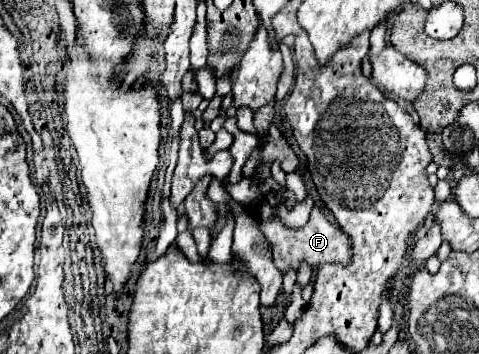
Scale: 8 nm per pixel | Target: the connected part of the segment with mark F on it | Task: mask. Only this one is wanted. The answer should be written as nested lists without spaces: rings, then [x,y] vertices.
[[[313,206],[311,218],[303,228],[287,228],[283,224],[283,220],[279,218],[279,214],[275,212],[275,208],[273,208],[273,216],[267,222],[261,220],[255,210],[249,210],[249,214],[257,218],[263,236],[269,240],[275,266],[281,270],[281,274],[285,274],[289,270],[297,272],[301,262],[307,262],[309,266],[321,266],[321,264],[329,264],[329,262],[335,262],[335,264],[349,264],[351,262],[351,240],[347,240],[347,234],[341,228],[337,228],[337,224],[333,226],[327,220],[325,212],[319,206]]]

